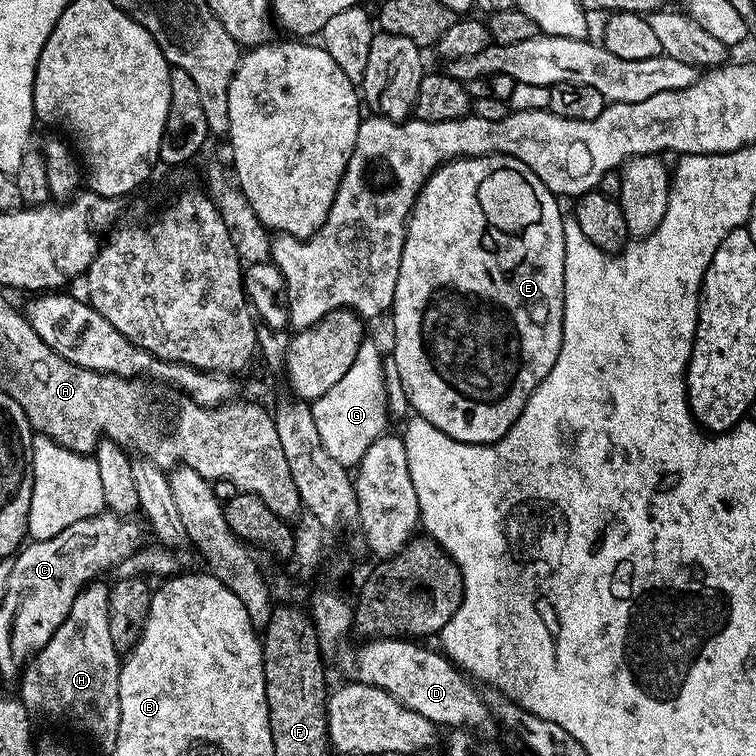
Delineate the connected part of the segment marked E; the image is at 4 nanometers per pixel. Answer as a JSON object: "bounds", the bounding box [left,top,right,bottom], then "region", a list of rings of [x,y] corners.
{"bounds":[390,156,565,444],"region":[[[465,156],[437,168],[416,196],[412,213],[404,226],[402,262],[398,266],[398,286],[390,309],[392,316],[392,360],[396,363],[396,376],[406,399],[412,403],[411,411],[426,418],[442,434],[467,444],[493,444],[501,440],[522,414],[530,394],[550,374],[550,366],[562,350],[564,325],[564,248],[565,213],[560,213],[561,201],[518,158],[509,156]]]}

